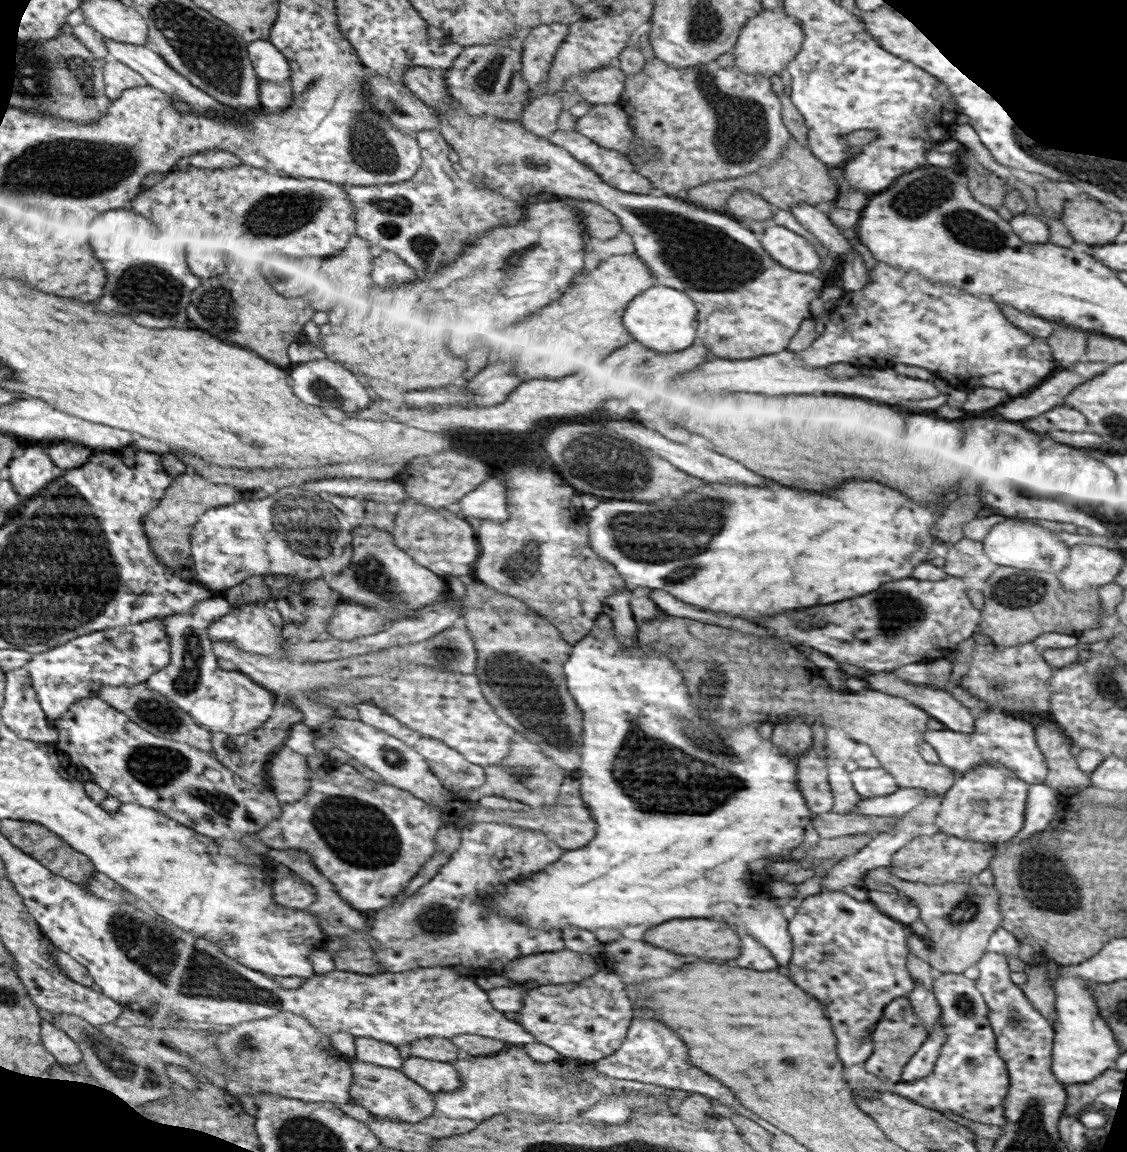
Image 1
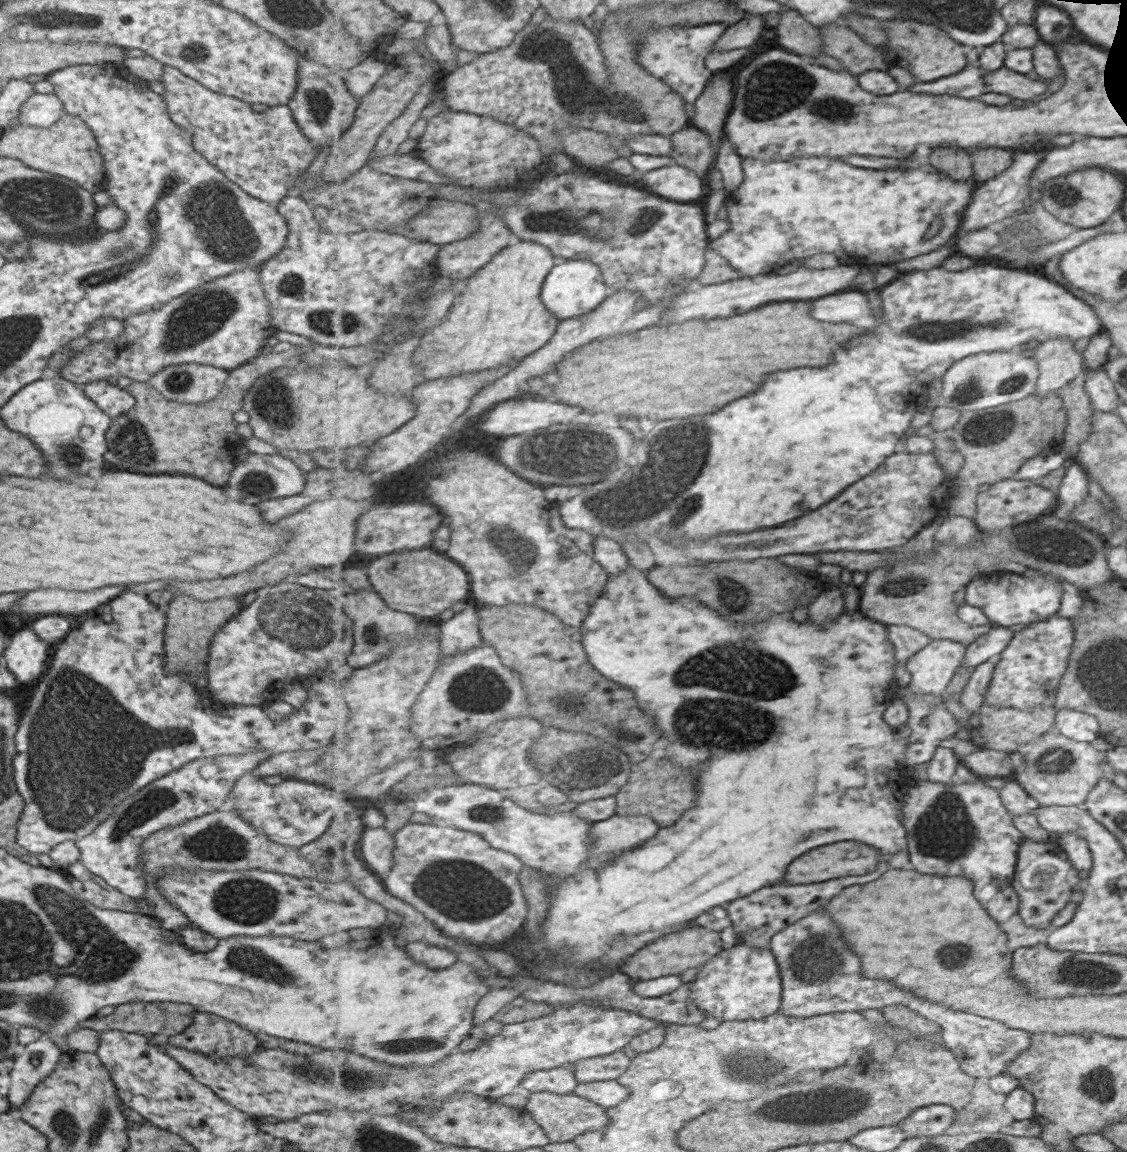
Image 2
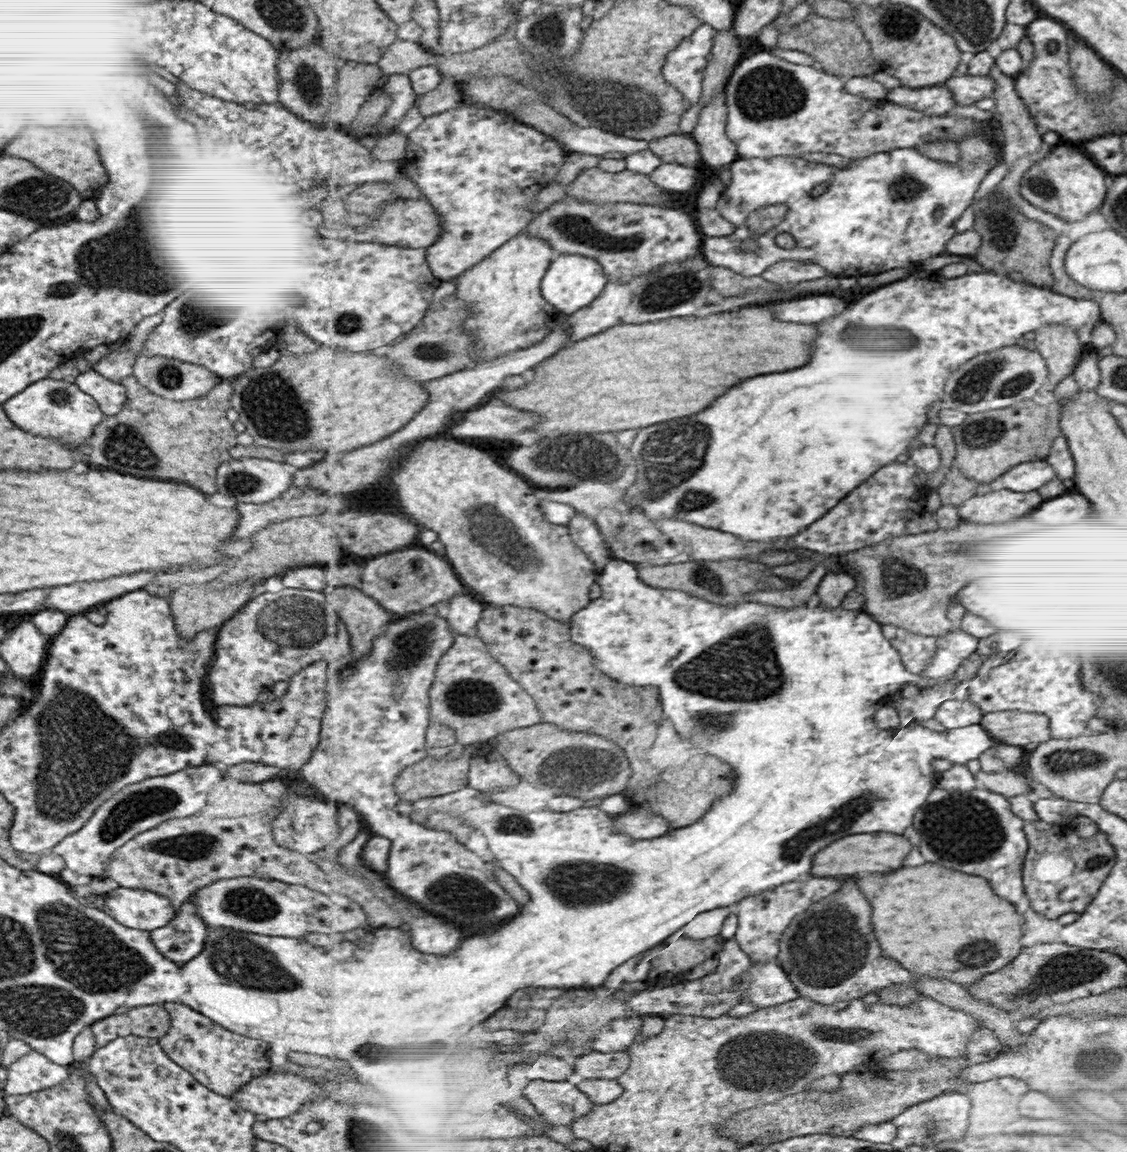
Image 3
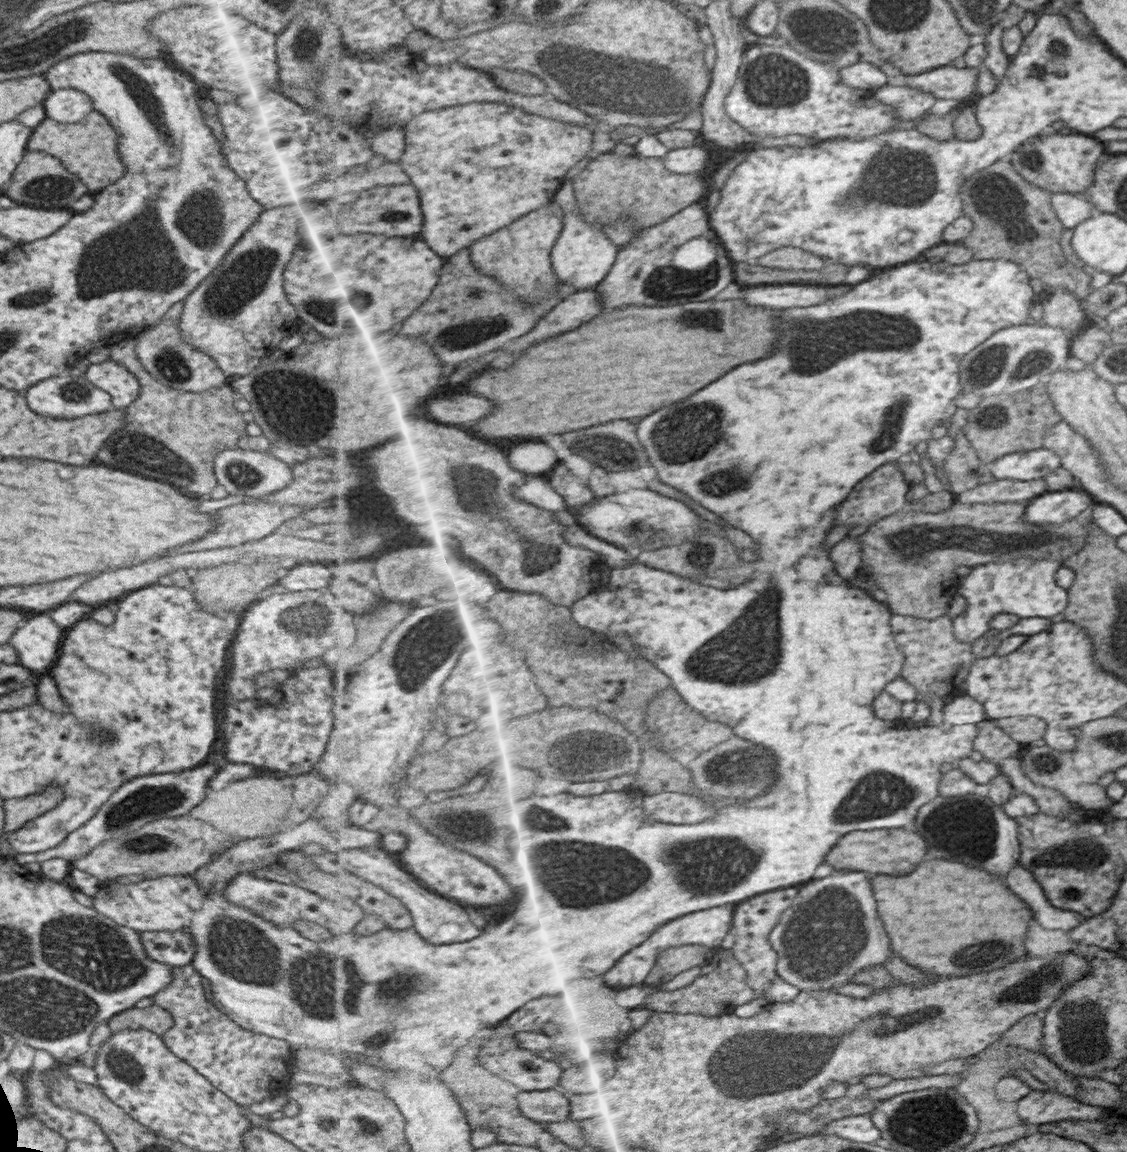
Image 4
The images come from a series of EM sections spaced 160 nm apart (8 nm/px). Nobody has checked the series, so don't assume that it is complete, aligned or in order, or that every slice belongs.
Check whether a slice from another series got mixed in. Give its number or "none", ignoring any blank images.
none

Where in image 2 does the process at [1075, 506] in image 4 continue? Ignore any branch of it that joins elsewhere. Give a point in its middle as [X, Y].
[1073, 488]

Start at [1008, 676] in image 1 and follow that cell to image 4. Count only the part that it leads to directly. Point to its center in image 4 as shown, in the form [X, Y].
[998, 491]

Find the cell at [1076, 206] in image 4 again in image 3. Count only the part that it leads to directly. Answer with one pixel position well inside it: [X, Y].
[1022, 144]

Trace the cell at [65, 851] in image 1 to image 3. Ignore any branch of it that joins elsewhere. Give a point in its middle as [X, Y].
[152, 1021]

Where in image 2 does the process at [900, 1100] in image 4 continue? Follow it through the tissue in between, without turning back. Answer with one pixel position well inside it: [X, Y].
[934, 1119]

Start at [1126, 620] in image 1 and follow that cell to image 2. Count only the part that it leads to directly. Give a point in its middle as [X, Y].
[1099, 387]

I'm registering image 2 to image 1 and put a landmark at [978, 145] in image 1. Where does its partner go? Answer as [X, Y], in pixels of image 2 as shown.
[803, 25]

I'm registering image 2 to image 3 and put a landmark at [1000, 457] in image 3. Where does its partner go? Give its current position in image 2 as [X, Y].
[1006, 452]

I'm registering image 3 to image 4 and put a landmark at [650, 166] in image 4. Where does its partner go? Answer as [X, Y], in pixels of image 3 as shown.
[646, 177]

